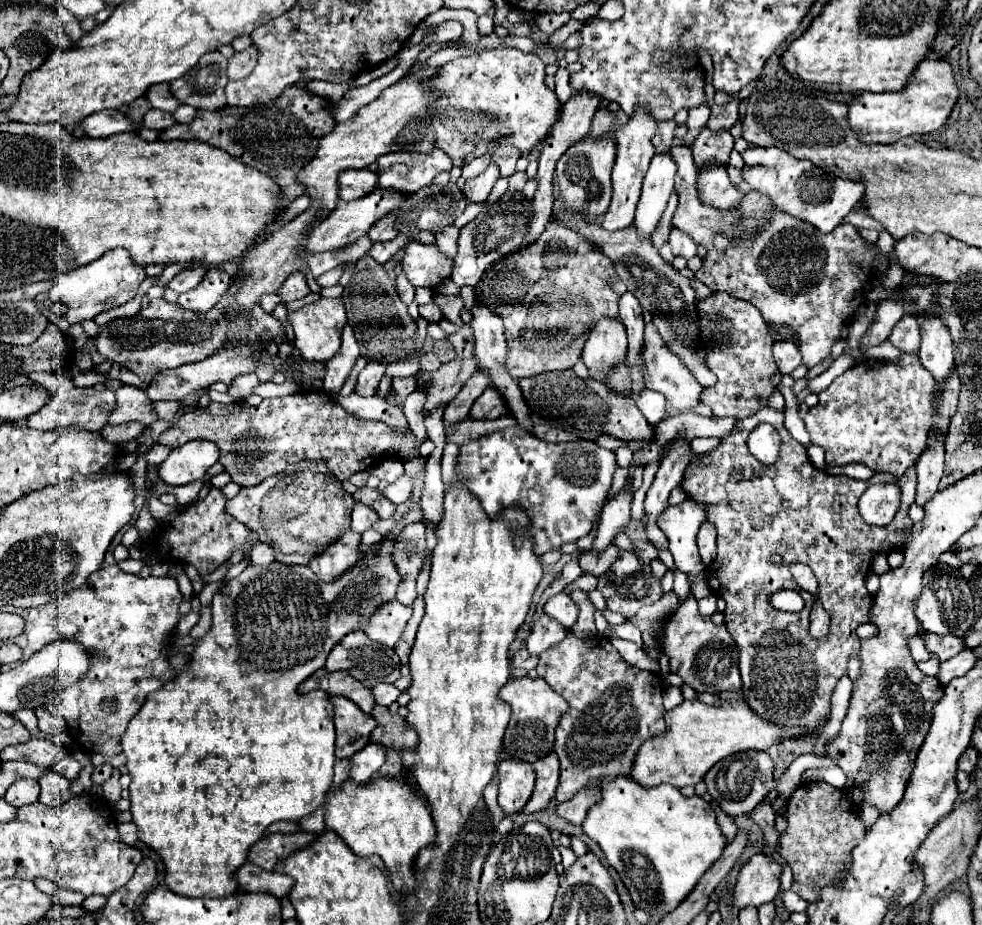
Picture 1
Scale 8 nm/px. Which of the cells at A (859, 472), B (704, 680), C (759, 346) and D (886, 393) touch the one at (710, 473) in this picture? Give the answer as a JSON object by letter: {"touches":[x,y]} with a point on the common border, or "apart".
{"A":{"touches":[849,476]},"B":{"touches":[738,654]},"C":{"touches":[752,415]},"D":{"touches":[893,473]}}

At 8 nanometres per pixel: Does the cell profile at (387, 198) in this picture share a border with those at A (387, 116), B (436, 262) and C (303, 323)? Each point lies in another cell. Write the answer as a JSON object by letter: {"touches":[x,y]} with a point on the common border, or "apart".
{"A":{"touches":[331,210]},"B":"apart","C":"apart"}

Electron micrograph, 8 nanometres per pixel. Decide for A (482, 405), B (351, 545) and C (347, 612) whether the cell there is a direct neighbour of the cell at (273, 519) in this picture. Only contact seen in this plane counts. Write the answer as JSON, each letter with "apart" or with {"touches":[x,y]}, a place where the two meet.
{"A":"apart","B":{"touches":[329,545]},"C":{"touches":[290,563]}}

